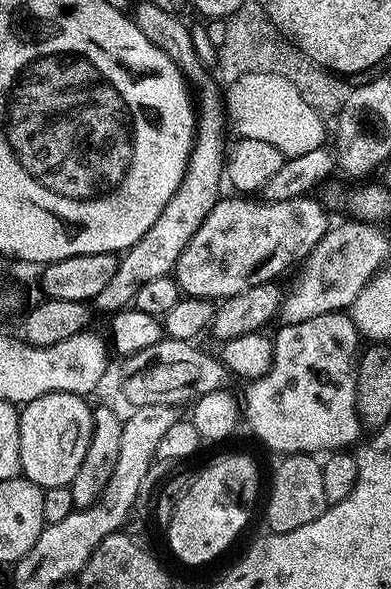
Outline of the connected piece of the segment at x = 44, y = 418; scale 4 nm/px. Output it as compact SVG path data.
M49 393L45 397L37 397L37 401L26 404L19 411L22 478L46 489L68 486L73 481L73 477L77 477L77 469L81 469L81 461L85 461L85 449L89 449L89 437L93 429L93 421L91 420L93 407L87 402L88 400L82 395Z

